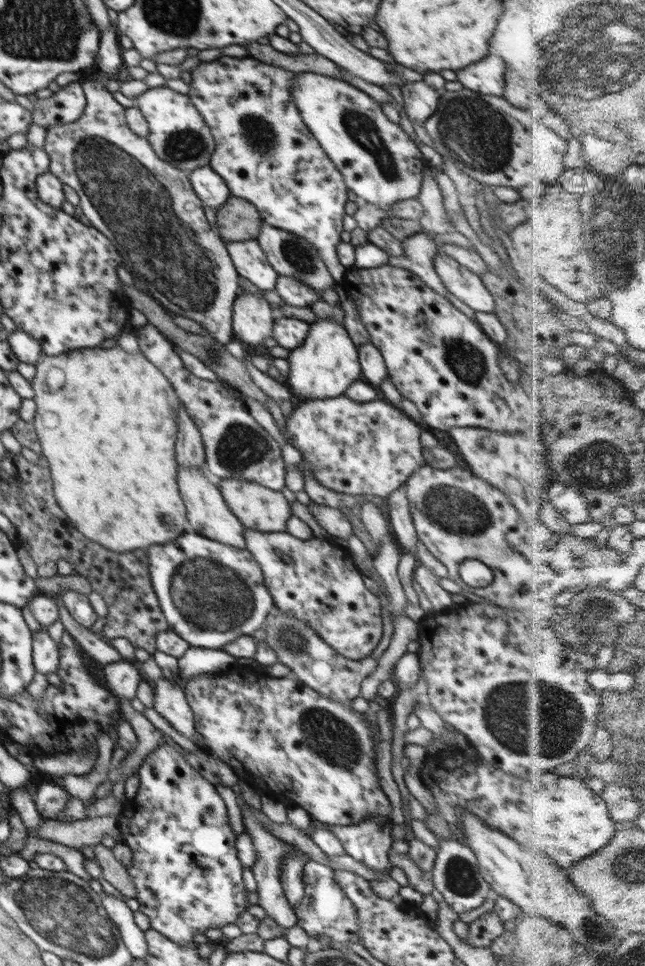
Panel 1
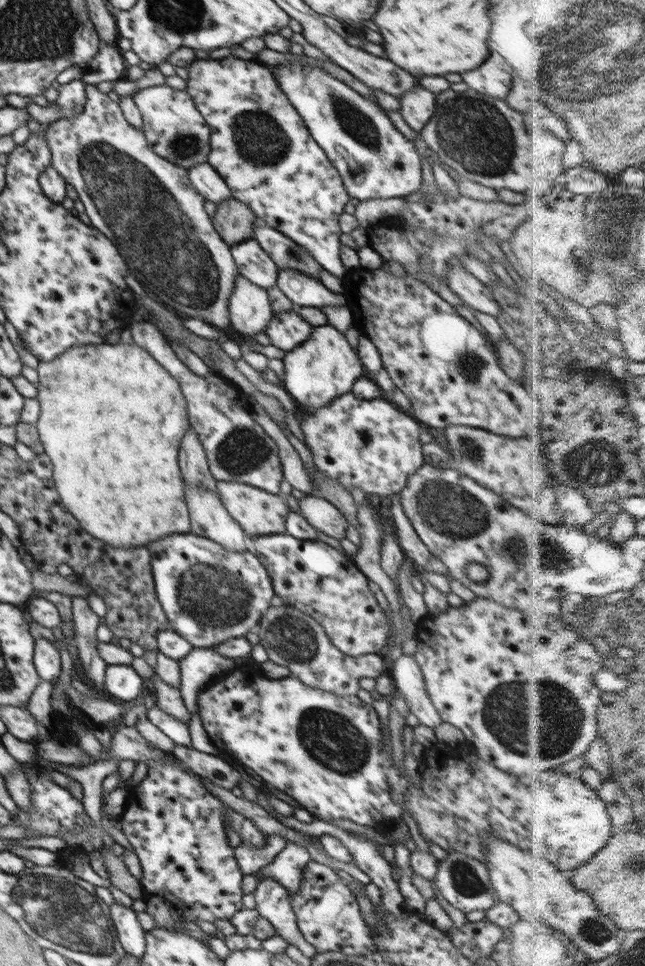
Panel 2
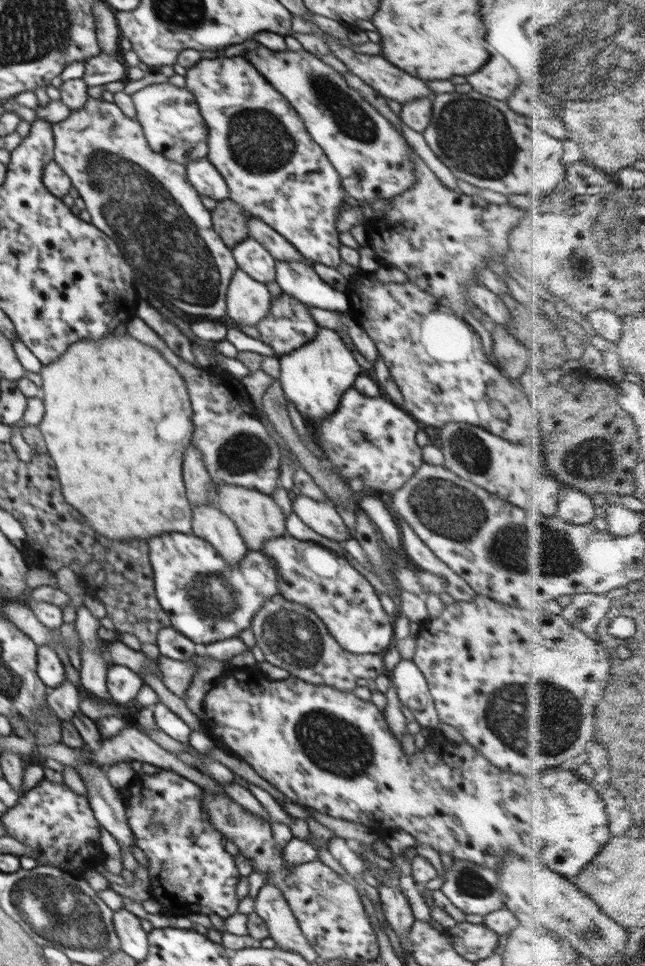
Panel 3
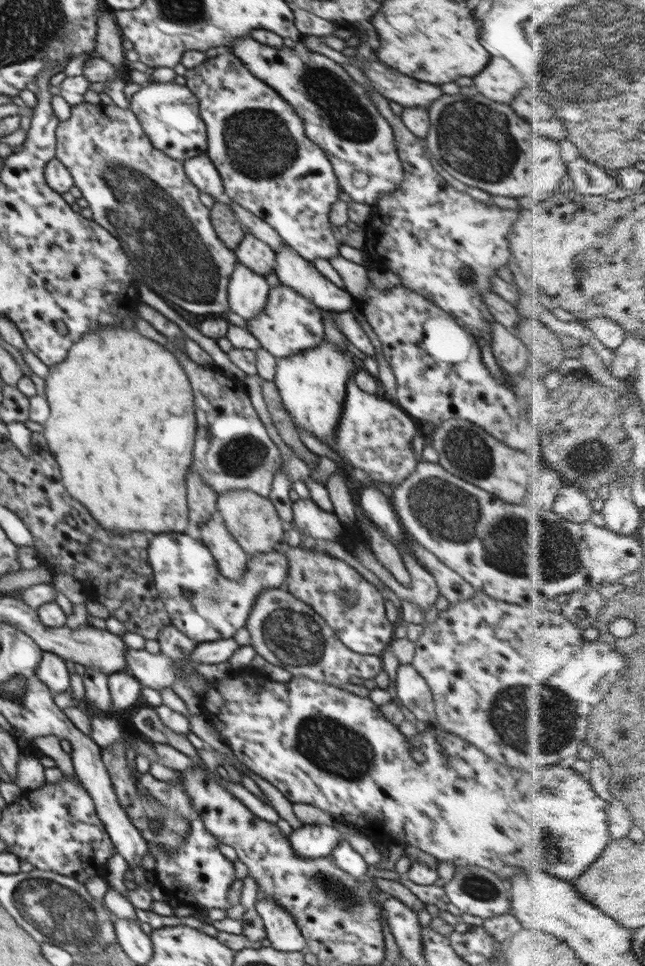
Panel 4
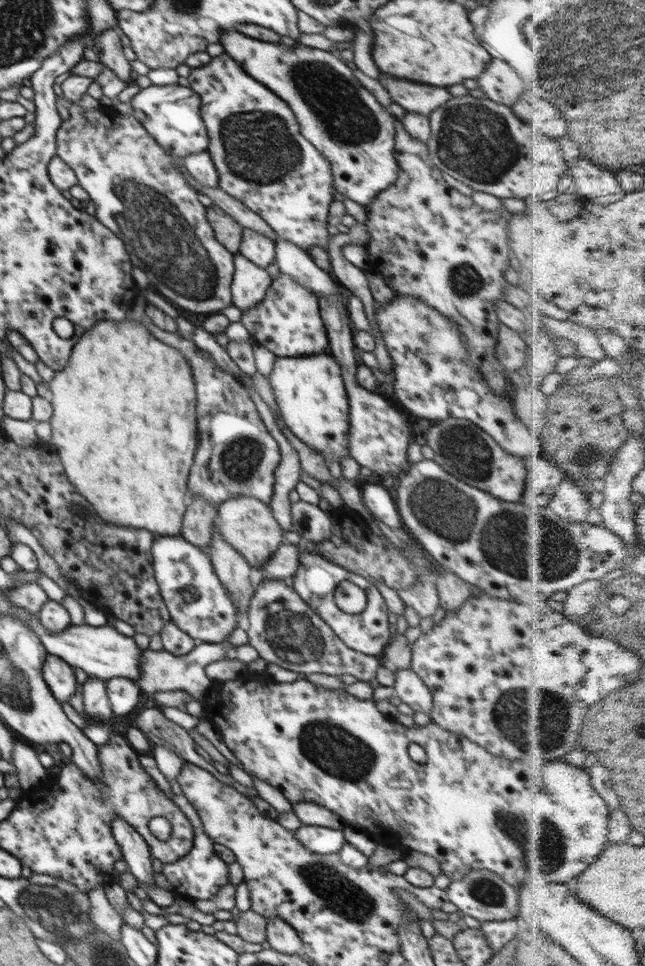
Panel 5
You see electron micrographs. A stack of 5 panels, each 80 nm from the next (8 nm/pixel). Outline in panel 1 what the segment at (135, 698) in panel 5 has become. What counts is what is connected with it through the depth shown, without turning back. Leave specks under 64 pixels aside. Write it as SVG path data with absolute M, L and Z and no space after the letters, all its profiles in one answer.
M123 659L104 665L103 672L108 688L118 698L132 699L136 696L136 688L143 679L139 665Z

